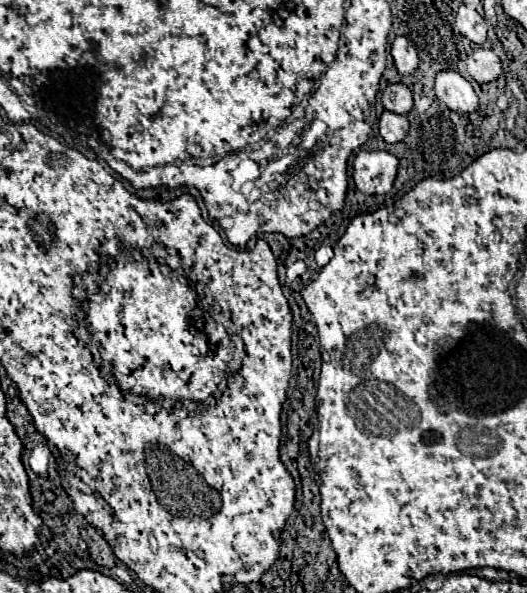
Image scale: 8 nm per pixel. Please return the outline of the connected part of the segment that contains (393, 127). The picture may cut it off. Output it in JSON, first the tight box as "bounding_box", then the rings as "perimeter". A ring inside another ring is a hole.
{"bounding_box":[379,112,409,144],"perimeter":[[[383,112],[381,120],[379,120],[379,134],[387,144],[395,144],[401,142],[409,132],[409,120],[407,116],[399,116],[393,112]]]}

